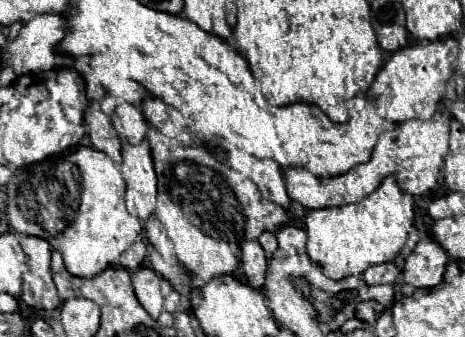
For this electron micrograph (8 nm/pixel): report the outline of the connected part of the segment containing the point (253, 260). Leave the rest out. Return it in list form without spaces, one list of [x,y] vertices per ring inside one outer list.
[[[247,240],[241,252],[241,268],[253,288],[263,288],[267,282],[267,256],[257,240]]]

